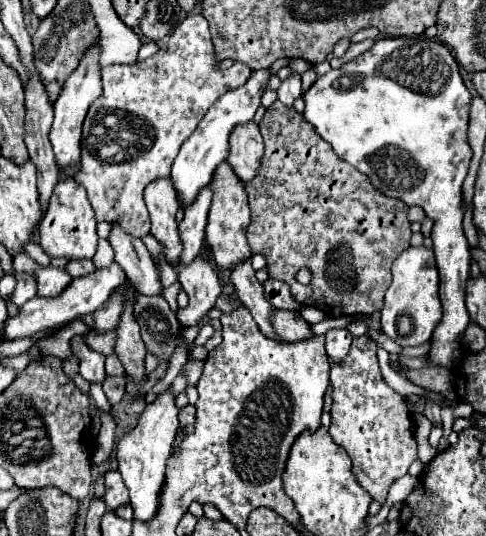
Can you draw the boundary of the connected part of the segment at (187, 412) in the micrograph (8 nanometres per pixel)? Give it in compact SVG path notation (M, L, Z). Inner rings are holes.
M187 405L179 411L179 421L185 427L193 427L195 425L195 405Z

